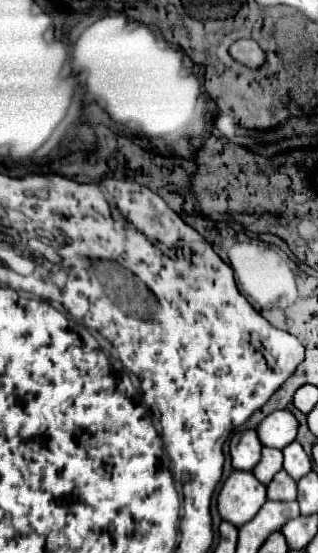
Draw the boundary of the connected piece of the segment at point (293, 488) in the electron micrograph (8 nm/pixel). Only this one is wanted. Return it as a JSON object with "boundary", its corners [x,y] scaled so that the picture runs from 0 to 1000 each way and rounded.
{"boundary":[[[884,850],[858,868],[840,875],[840,901],[846,904],[928,904],[934,901],[934,875],[915,861]]]}

